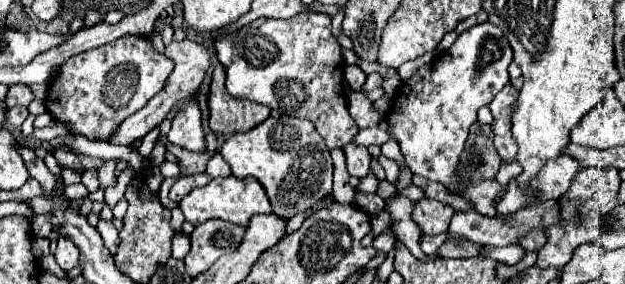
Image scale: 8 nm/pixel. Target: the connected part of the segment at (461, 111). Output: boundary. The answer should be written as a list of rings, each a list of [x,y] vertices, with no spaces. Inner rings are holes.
[[[492,23],[474,25],[460,33],[448,51],[422,65],[404,85],[400,83],[398,95],[384,121],[360,129],[352,139],[354,145],[384,145],[394,139],[414,175],[450,183],[458,181],[456,165],[468,139],[468,129],[476,123],[476,111],[488,105],[494,95],[510,83],[508,65],[512,63],[512,47],[504,33]]]

